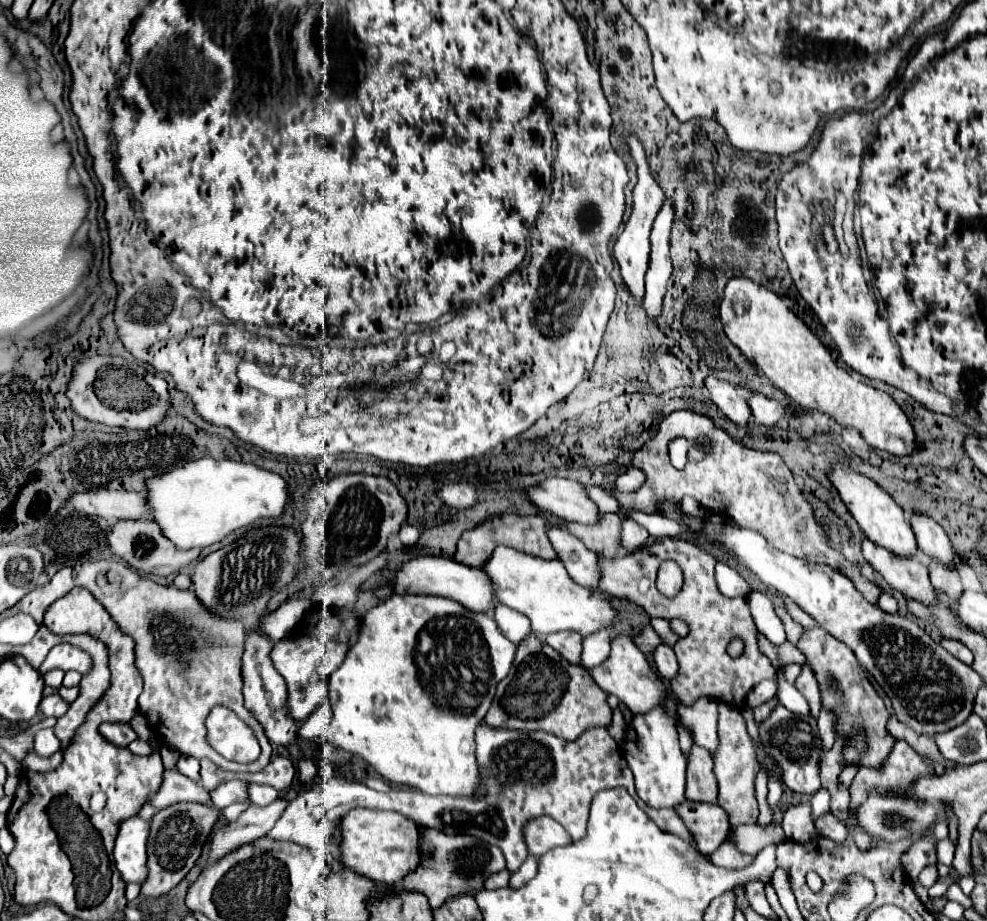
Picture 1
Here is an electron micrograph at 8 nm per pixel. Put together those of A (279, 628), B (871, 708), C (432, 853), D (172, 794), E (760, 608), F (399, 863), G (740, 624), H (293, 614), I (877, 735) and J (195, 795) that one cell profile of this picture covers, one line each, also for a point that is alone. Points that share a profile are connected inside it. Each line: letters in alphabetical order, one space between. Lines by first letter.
A H
B I
C
D J
E
F
G

